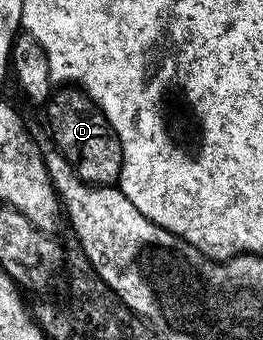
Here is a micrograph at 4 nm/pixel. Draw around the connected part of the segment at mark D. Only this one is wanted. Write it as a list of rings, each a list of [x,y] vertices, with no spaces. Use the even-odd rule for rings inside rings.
[[[58,87],[51,92],[44,108],[46,108],[46,121],[50,124],[49,136],[56,148],[66,156],[68,163],[72,163],[76,175],[89,185],[114,185],[122,175],[122,144],[118,142],[114,129],[97,103],[81,88]]]

